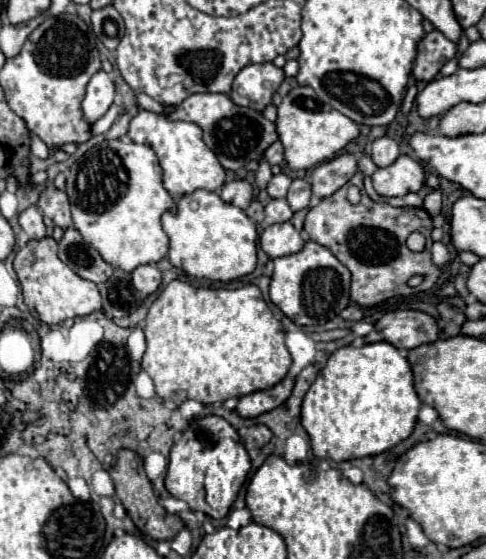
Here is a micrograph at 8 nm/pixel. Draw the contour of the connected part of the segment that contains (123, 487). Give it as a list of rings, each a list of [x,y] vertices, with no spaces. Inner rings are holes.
[[[121,449],[117,453],[117,461],[115,465],[111,467],[109,471],[113,483],[115,483],[115,495],[119,497],[119,501],[123,503],[123,507],[127,509],[129,517],[133,519],[133,523],[137,525],[137,529],[149,537],[149,539],[155,539],[155,541],[169,541],[173,539],[181,529],[183,529],[183,521],[179,517],[173,517],[169,515],[157,501],[157,497],[153,495],[153,487],[151,487],[151,481],[147,479],[145,471],[143,471],[143,459],[129,451],[129,449]]]

